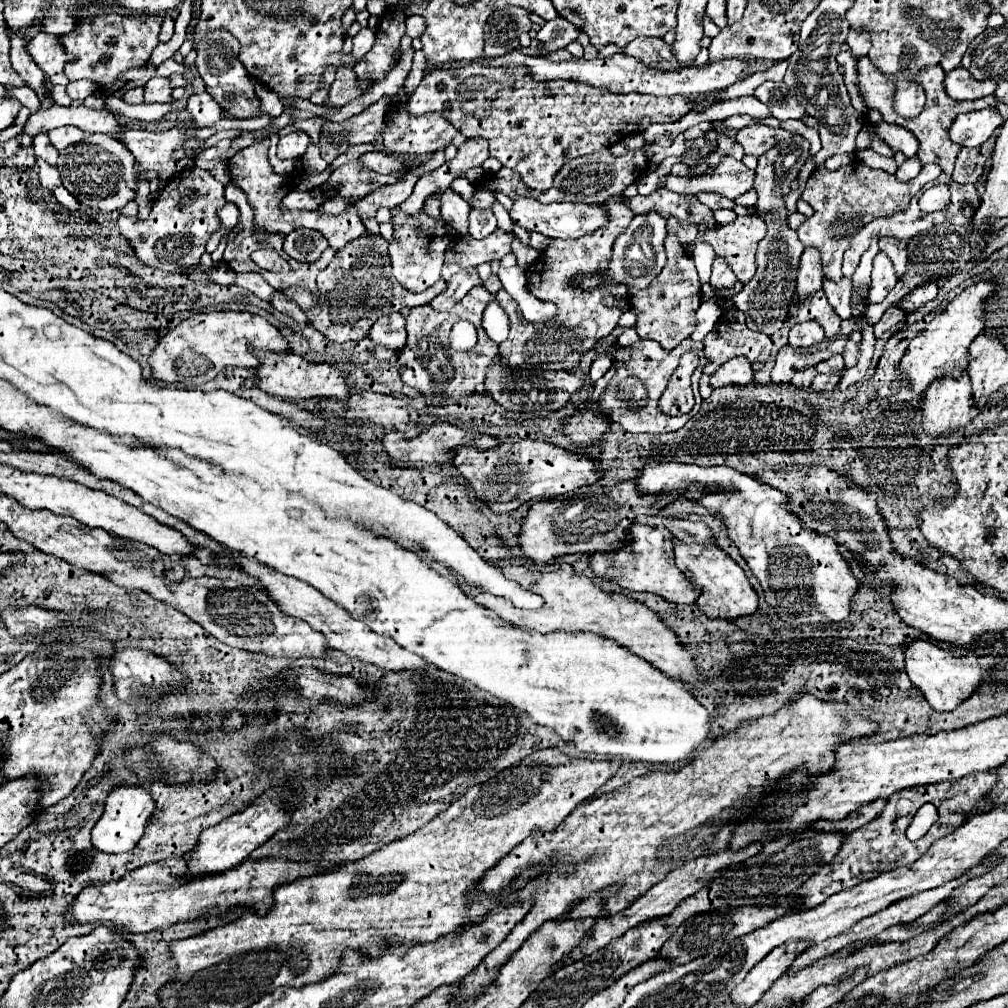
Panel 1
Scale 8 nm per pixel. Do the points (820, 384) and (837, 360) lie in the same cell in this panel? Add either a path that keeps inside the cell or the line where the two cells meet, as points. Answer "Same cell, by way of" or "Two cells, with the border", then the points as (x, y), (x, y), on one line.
Two cells, with the border (817, 373), (842, 374)

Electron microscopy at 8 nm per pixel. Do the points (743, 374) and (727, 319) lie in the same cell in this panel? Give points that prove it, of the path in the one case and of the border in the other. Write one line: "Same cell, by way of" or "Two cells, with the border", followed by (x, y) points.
Two cells, with the border (710, 376), (725, 361), (730, 361), (735, 357), (747, 357), (752, 364)

